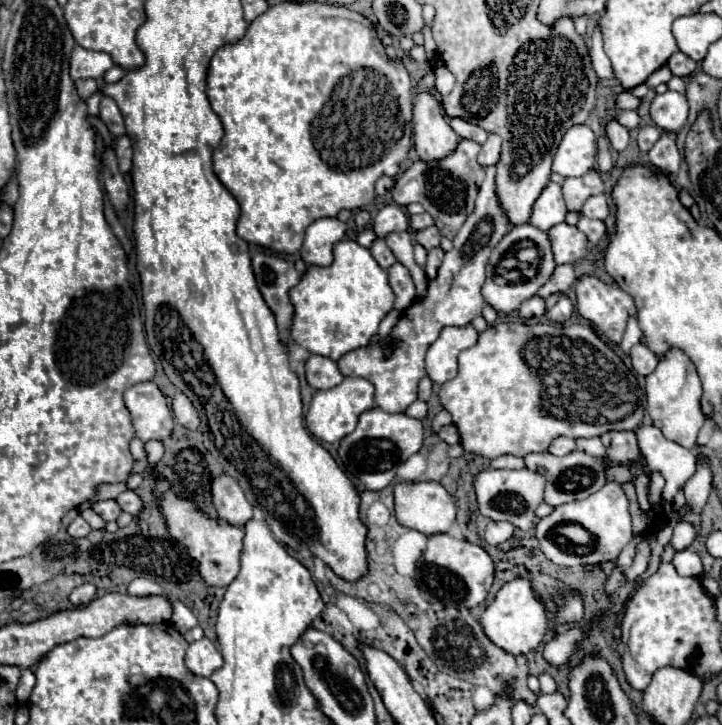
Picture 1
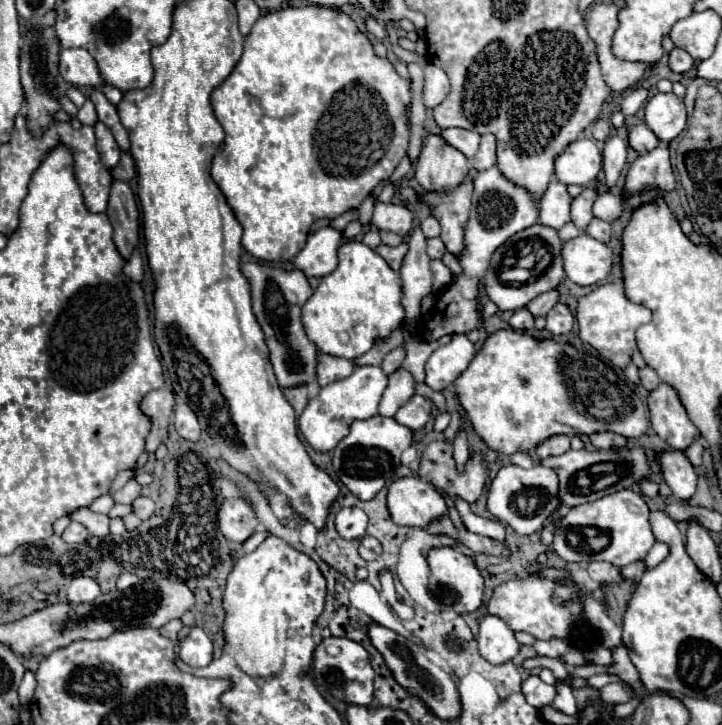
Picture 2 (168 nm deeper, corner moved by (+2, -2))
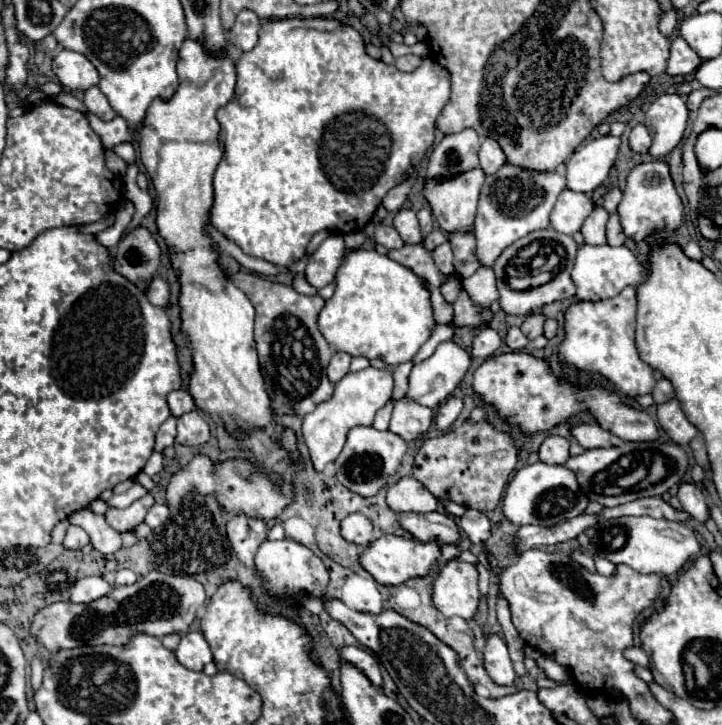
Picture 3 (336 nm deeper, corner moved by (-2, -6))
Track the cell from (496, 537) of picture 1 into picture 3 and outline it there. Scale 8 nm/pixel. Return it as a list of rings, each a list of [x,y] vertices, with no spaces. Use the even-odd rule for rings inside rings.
[[[468,509],[468,513],[460,519],[460,527],[474,545],[482,545],[490,537],[490,521],[482,511]]]

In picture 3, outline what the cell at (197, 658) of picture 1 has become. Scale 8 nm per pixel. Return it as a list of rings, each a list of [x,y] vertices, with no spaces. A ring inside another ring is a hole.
[[[190,631],[190,633],[182,635],[178,649],[174,651],[176,659],[180,661],[180,665],[184,665],[190,671],[202,671],[202,667],[212,661],[212,651],[200,631],[196,631],[196,633]],[[178,649],[180,649],[180,657],[178,657]]]

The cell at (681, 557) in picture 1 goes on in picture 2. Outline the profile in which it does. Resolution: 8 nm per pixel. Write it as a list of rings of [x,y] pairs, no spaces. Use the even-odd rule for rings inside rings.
[[[636,561],[636,563],[632,563],[632,565],[626,565],[626,567],[622,569],[622,573],[624,573],[626,579],[636,579],[636,577],[642,577],[642,573],[644,573],[646,569],[648,569],[648,567],[646,567],[644,561]]]

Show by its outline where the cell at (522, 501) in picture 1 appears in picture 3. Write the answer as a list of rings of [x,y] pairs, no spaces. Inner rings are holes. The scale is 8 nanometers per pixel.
[[[534,463],[516,471],[504,497],[504,515],[518,525],[556,525],[566,519],[574,519],[582,515],[588,507],[588,497],[580,491],[576,481],[576,473],[566,465],[548,465]]]

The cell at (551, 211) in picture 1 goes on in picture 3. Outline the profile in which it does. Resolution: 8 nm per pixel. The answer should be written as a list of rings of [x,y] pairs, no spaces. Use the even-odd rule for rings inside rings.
[[[566,189],[564,193],[560,193],[554,205],[550,223],[558,233],[574,235],[576,231],[580,231],[582,223],[592,213],[592,209],[594,209],[594,203],[586,193],[576,193]]]

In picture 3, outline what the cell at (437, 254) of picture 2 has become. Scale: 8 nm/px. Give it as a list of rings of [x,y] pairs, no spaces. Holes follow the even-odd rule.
[[[442,243],[440,247],[434,249],[434,261],[436,261],[436,267],[442,271],[442,273],[454,273],[454,265],[452,265],[452,249],[450,249],[450,243]]]

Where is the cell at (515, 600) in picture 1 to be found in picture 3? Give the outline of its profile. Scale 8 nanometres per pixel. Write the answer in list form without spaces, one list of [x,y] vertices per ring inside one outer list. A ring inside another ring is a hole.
[[[490,635],[486,641],[484,669],[492,677],[492,681],[498,685],[512,685],[516,679],[512,661],[508,655],[508,647],[498,635]]]

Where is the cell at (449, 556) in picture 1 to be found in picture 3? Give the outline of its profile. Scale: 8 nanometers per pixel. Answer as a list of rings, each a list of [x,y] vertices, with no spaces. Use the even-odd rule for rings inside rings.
[[[452,559],[444,565],[434,581],[434,605],[446,617],[470,621],[478,611],[478,571],[474,565]]]

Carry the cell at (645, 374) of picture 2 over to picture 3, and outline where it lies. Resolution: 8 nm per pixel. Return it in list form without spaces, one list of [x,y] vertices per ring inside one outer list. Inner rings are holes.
[[[660,379],[660,381],[656,383],[654,391],[652,391],[652,397],[654,397],[654,401],[656,401],[658,405],[660,405],[660,403],[666,403],[666,401],[670,401],[670,399],[674,399],[674,397],[676,397],[674,385],[672,385],[668,379]]]

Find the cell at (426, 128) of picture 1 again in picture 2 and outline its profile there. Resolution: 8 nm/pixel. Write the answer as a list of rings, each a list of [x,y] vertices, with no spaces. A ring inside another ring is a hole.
[[[428,135],[414,165],[416,179],[424,191],[454,189],[470,171],[468,159],[440,135]]]

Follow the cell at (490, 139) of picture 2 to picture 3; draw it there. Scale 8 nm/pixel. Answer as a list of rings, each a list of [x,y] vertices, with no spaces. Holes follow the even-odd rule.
[[[486,137],[482,141],[482,147],[480,147],[480,153],[478,155],[480,155],[480,167],[482,167],[482,171],[486,175],[496,173],[506,163],[506,155],[500,149],[498,141],[496,139],[490,139],[490,137]]]

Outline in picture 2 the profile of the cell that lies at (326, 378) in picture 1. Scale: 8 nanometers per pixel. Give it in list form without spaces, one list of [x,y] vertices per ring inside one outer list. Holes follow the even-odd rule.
[[[324,353],[318,355],[316,377],[318,377],[318,385],[320,387],[326,387],[328,383],[340,381],[340,379],[352,375],[352,371],[354,371],[354,365],[348,359],[338,359],[338,357],[324,355]]]

